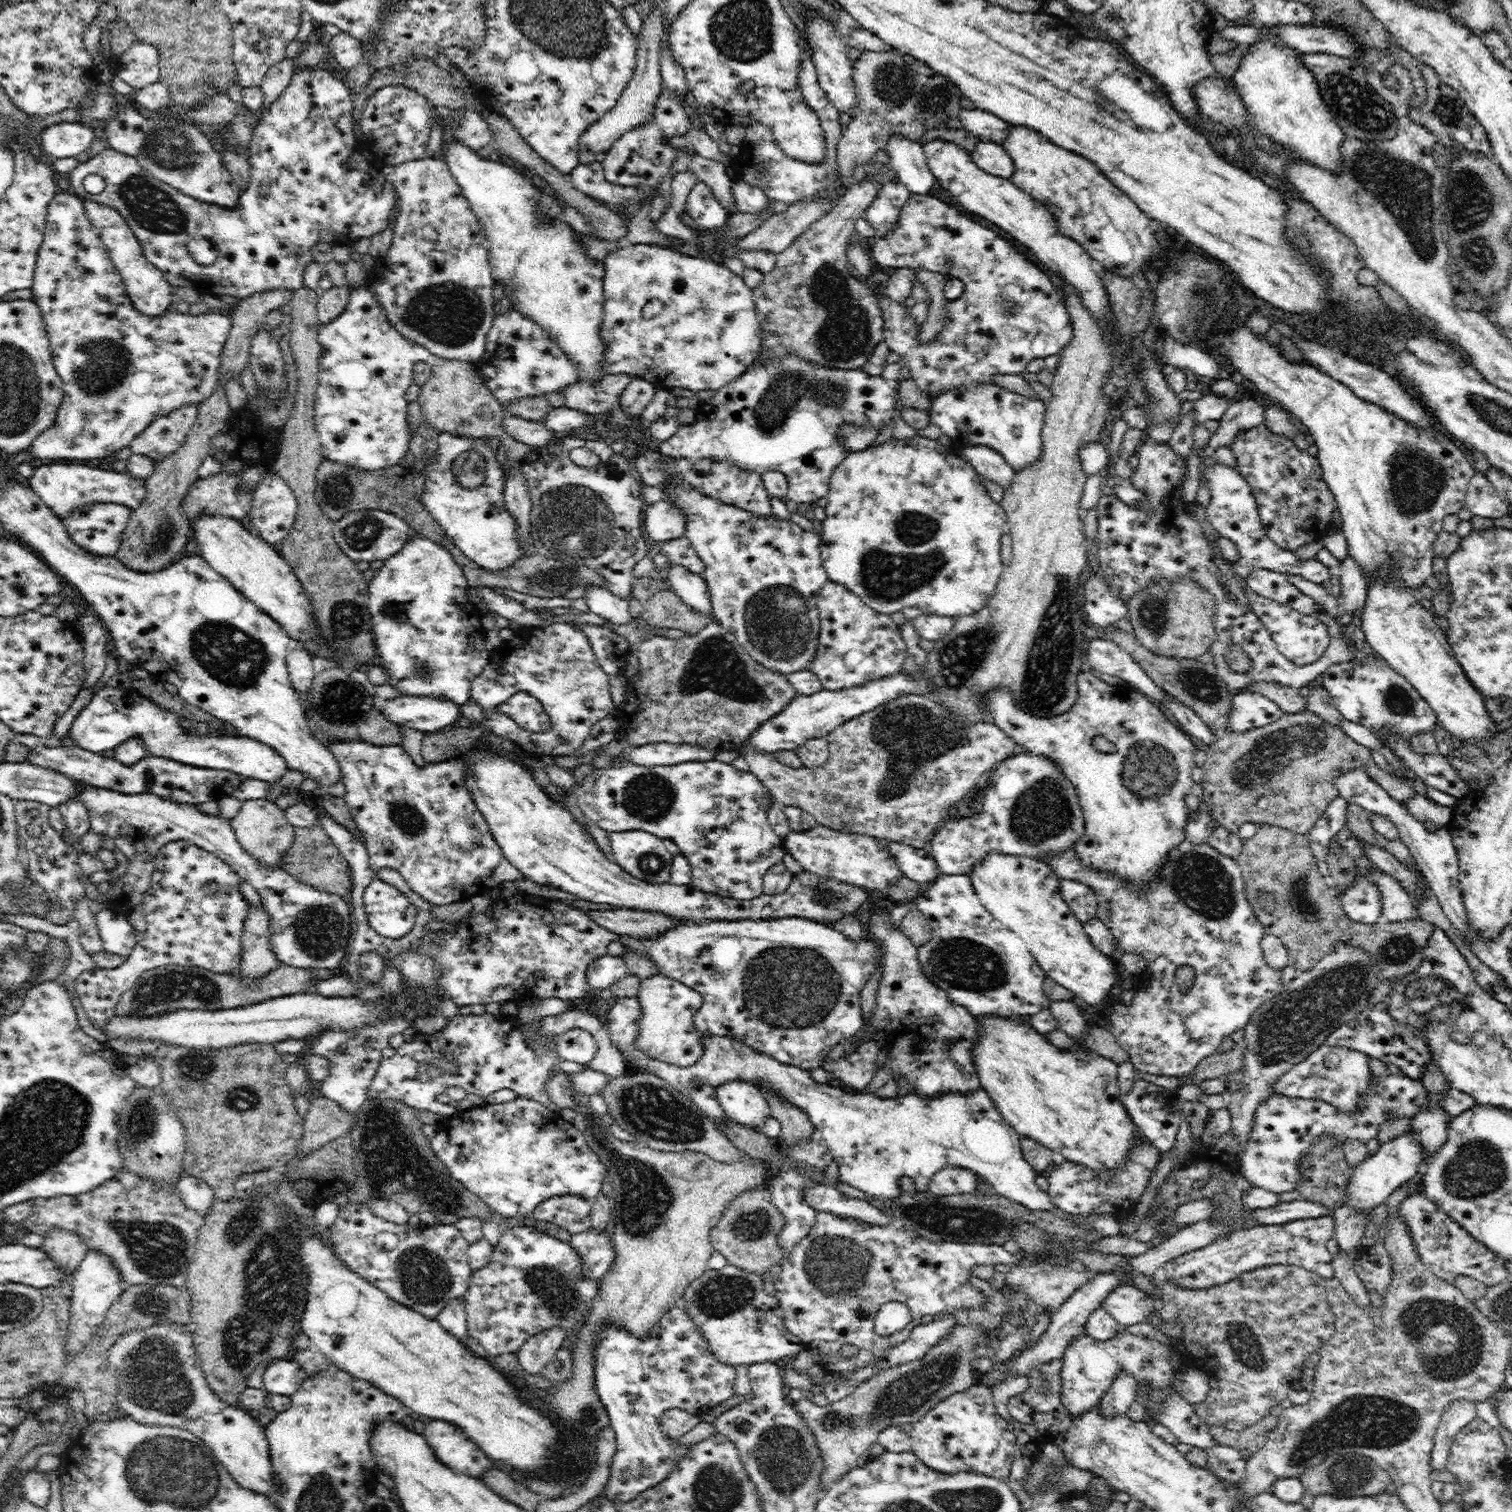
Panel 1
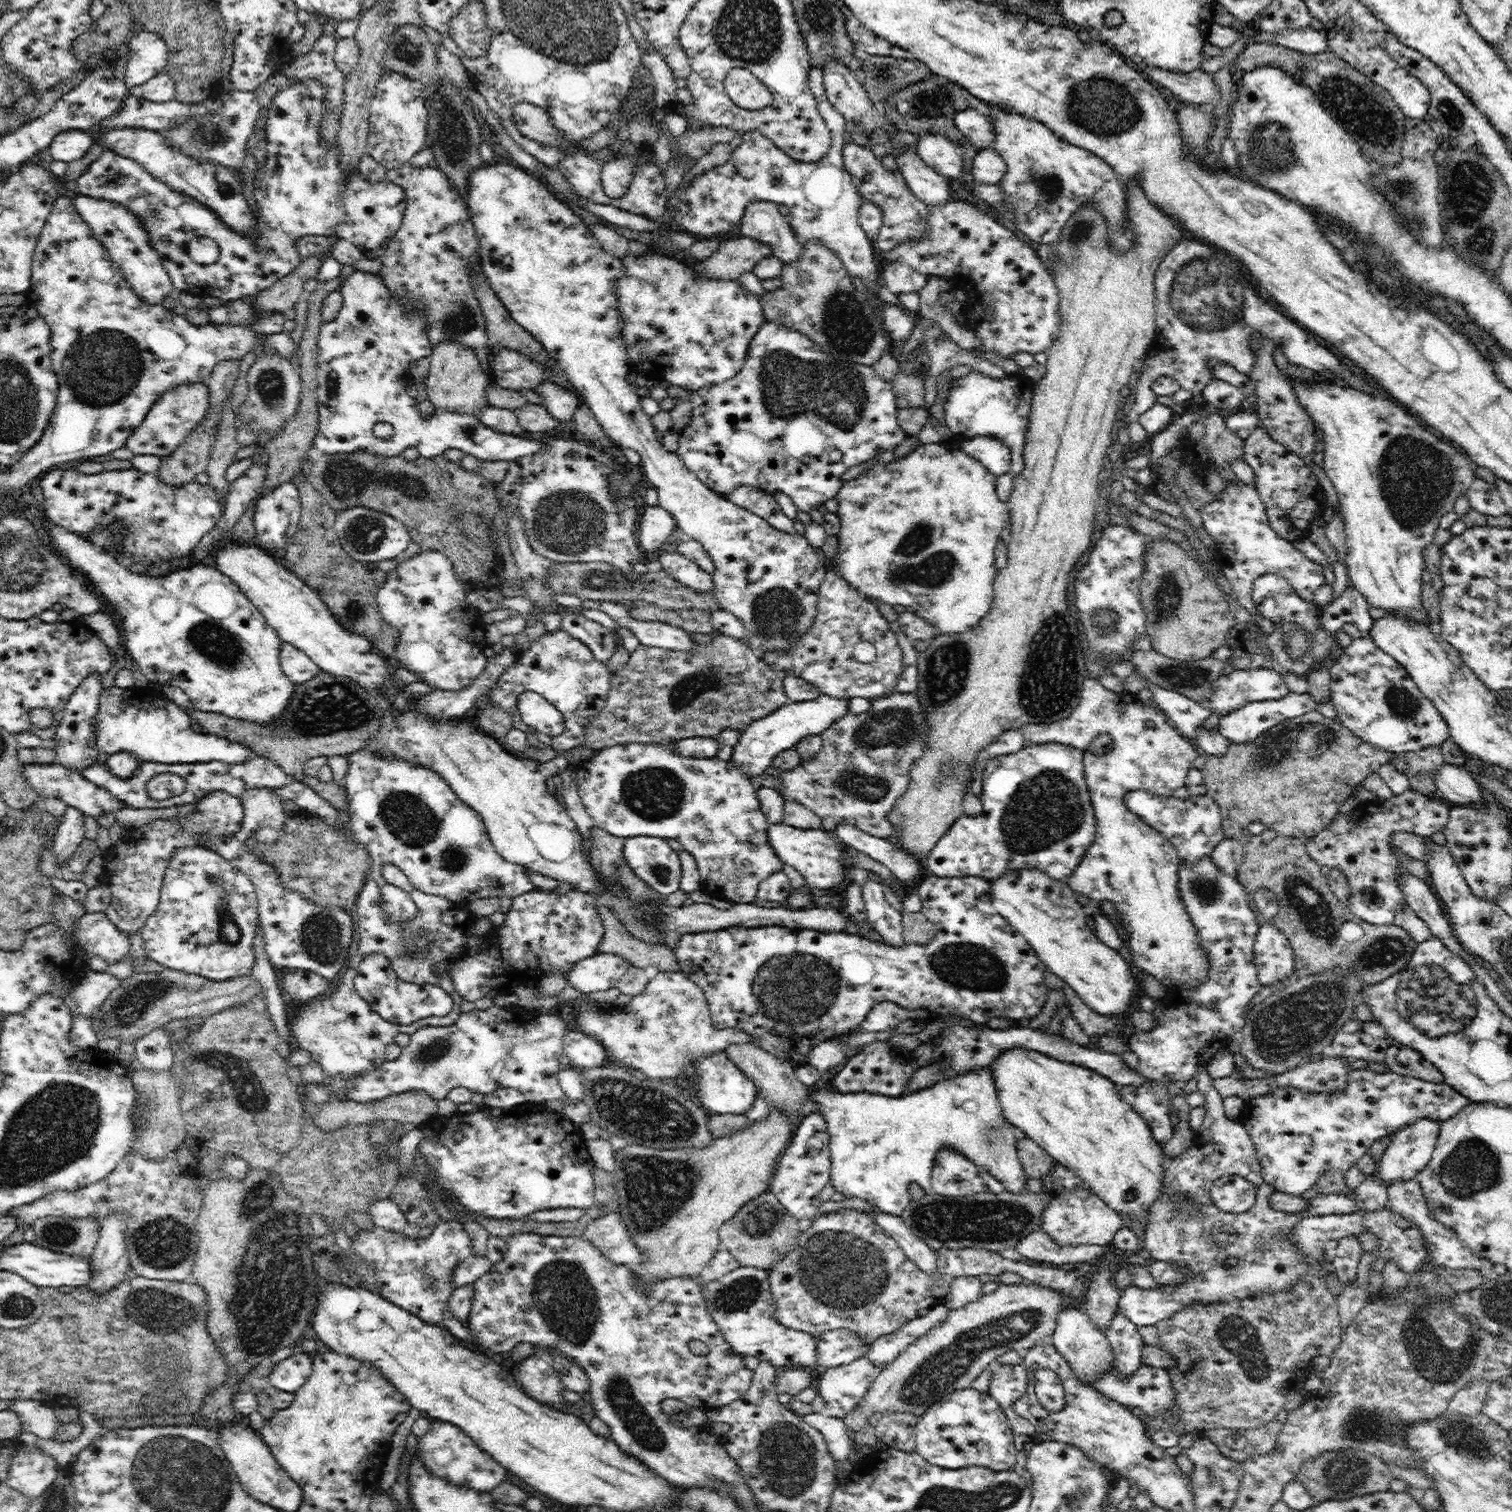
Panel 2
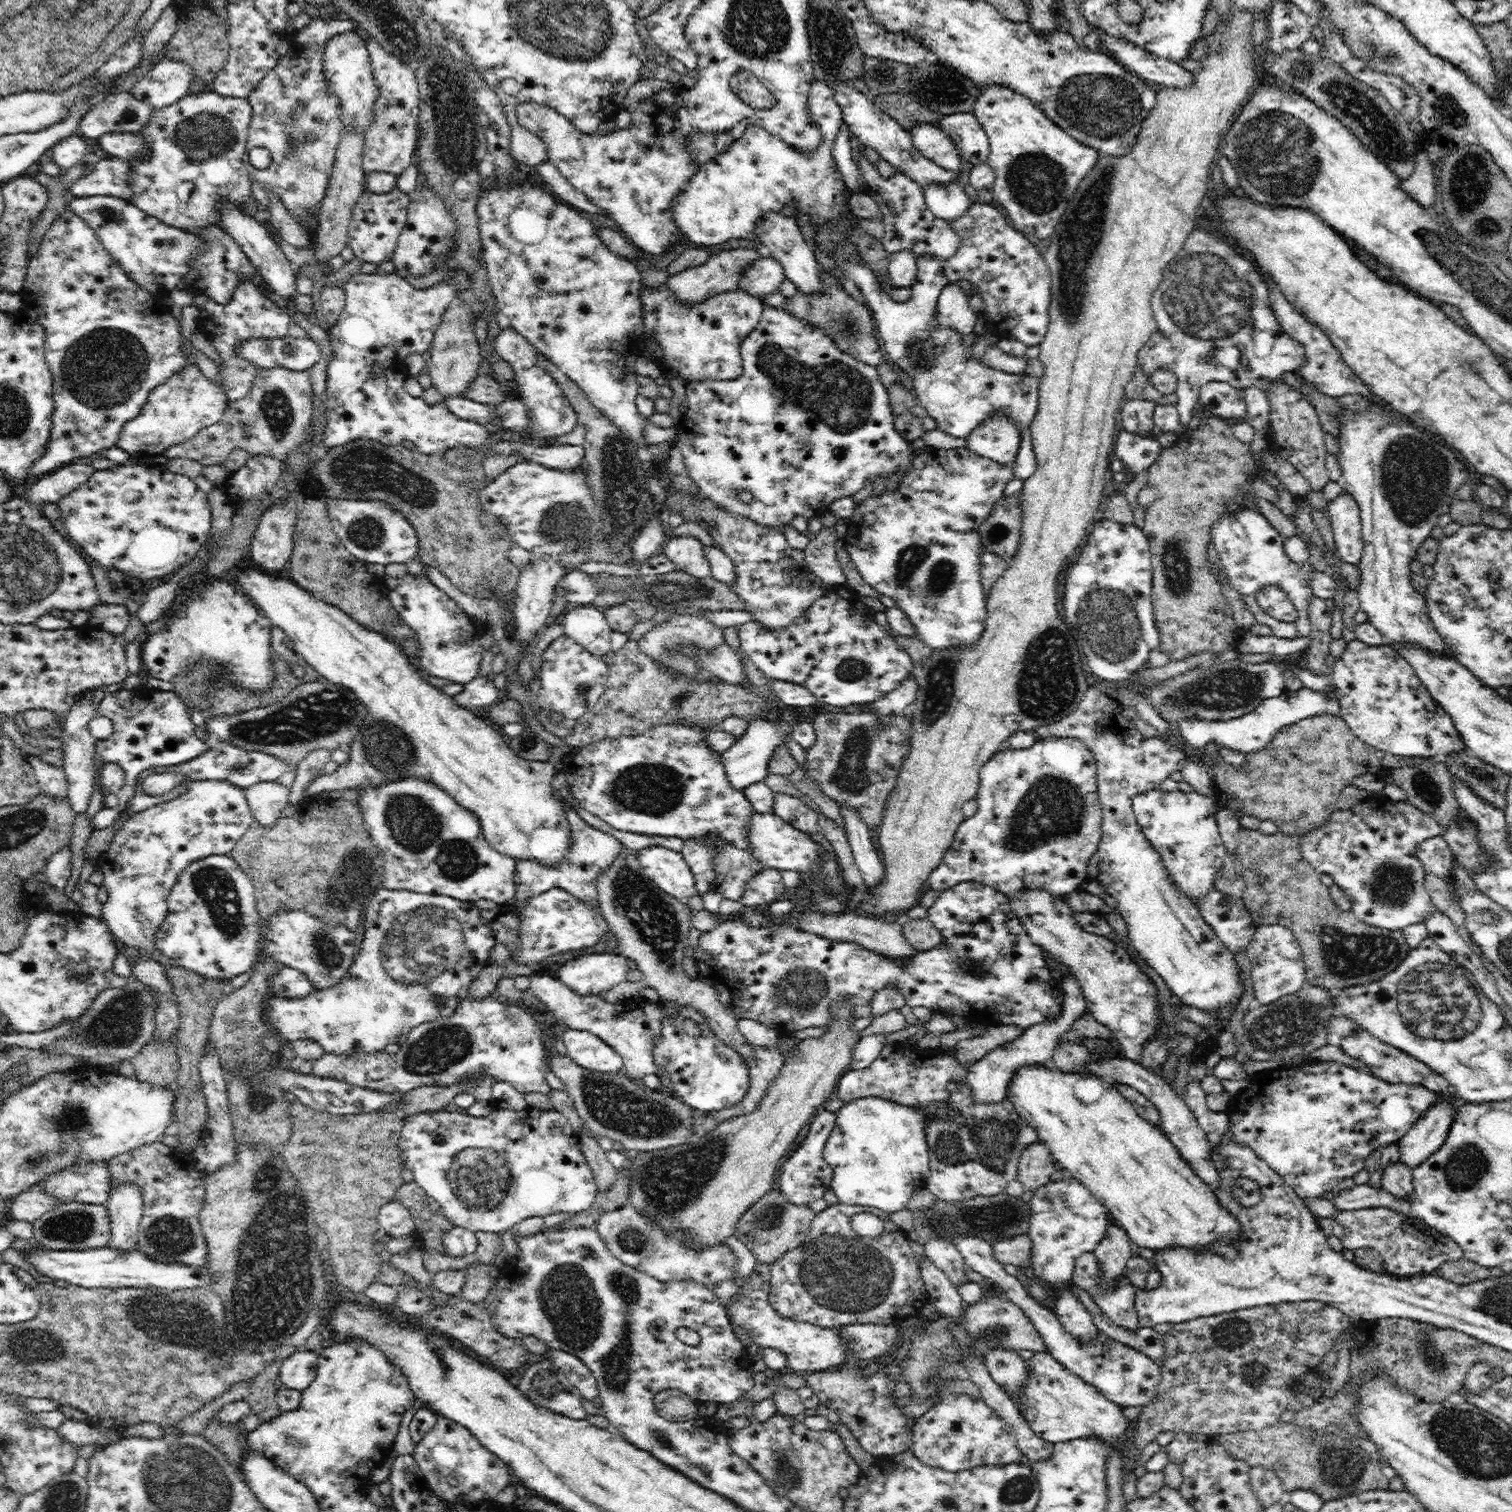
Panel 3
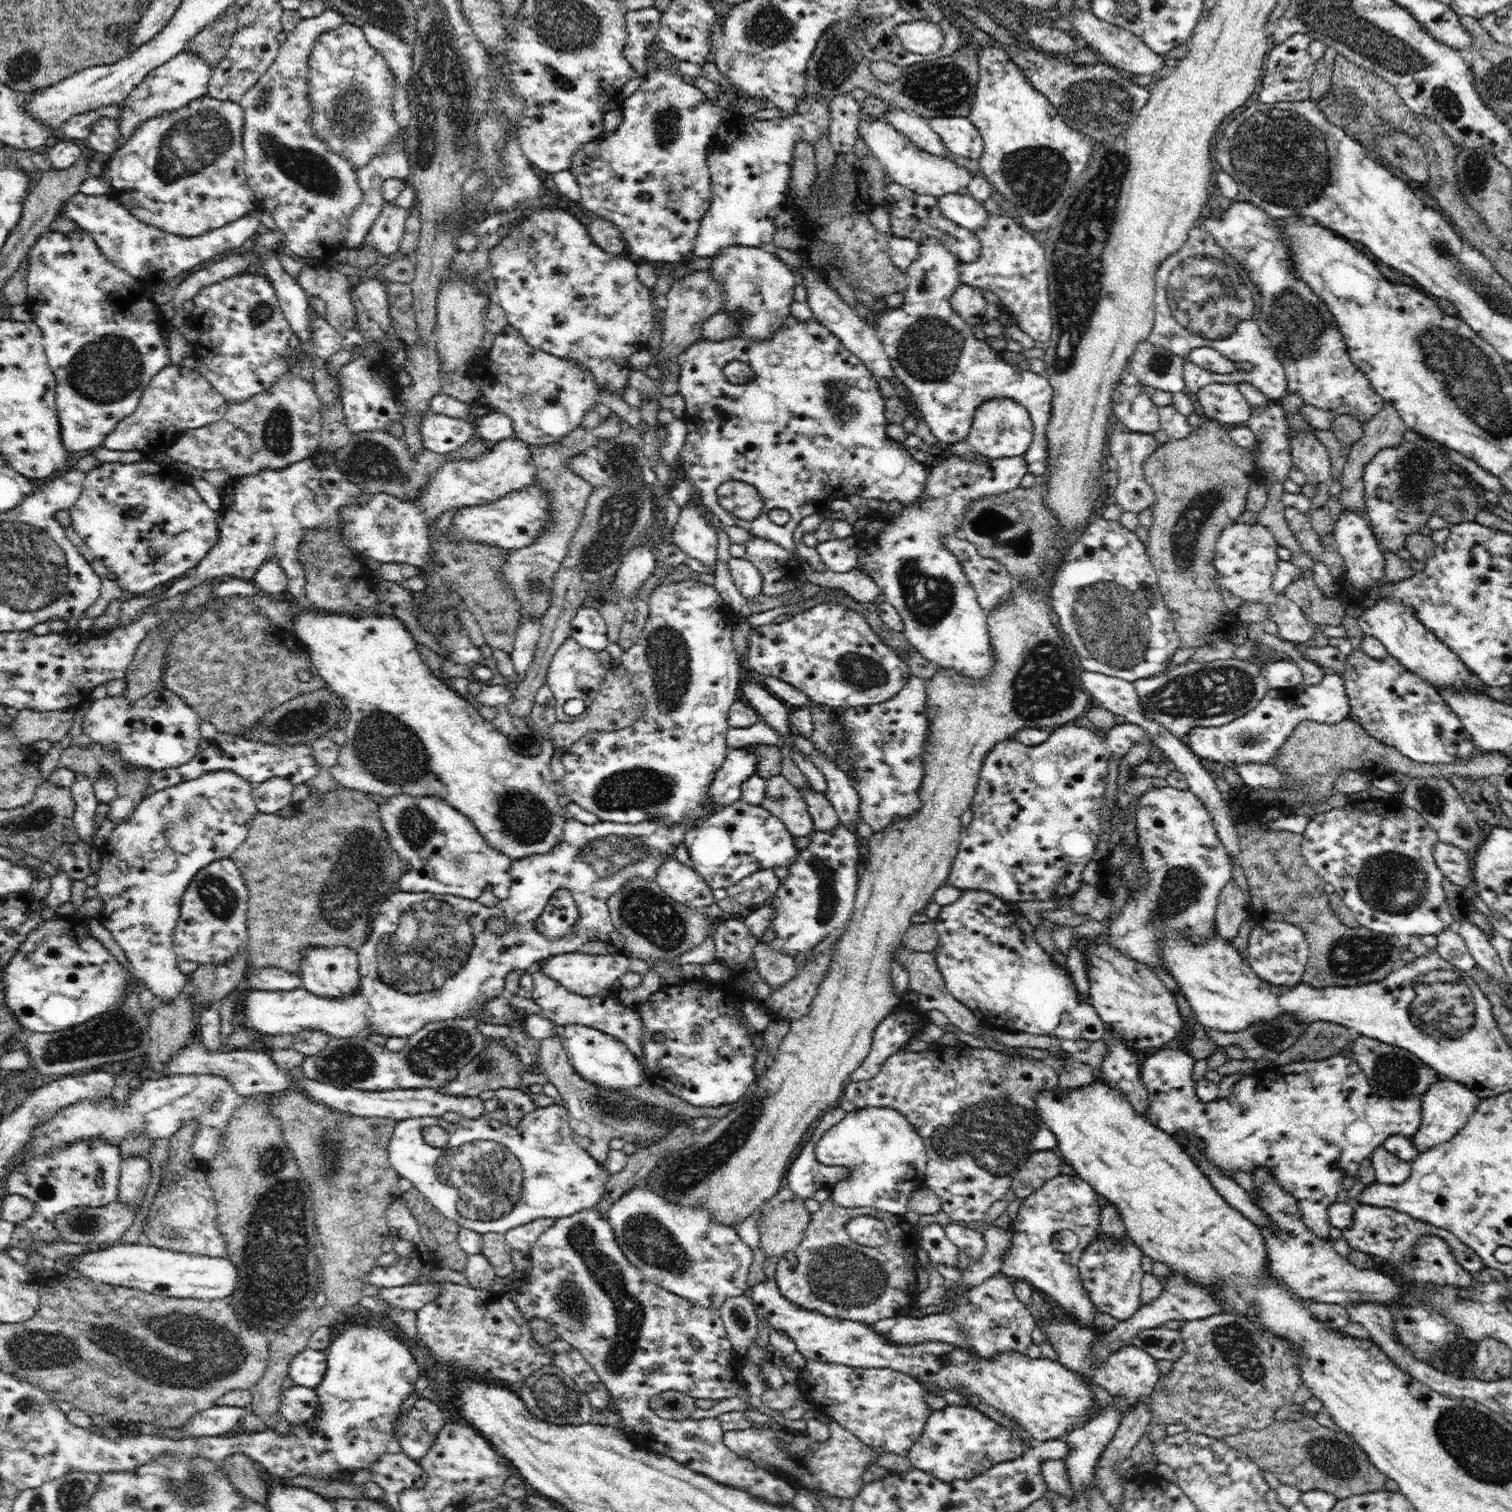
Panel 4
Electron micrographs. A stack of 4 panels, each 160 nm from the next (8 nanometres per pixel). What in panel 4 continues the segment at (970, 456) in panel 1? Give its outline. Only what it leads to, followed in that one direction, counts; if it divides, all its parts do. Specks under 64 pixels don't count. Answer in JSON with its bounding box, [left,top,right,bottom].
[966,398,1033,459]

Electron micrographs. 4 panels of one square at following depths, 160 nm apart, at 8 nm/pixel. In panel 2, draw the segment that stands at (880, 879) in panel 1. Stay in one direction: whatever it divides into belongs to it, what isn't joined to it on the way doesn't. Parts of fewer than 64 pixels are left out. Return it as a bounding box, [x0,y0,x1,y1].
[768,823,854,892]

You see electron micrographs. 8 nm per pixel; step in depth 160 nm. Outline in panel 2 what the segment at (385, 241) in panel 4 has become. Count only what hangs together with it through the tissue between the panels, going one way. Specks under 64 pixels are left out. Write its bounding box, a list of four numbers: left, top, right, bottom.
[74,78,407,302]

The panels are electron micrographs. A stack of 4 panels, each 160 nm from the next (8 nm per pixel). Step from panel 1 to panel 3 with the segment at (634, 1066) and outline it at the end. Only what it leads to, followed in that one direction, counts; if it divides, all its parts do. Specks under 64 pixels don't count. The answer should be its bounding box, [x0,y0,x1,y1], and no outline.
[823,971,1087,1214]

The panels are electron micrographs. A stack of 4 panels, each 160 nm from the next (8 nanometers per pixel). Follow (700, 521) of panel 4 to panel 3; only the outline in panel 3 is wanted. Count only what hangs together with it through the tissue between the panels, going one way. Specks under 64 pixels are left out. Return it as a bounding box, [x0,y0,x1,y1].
[663,533,710,578]

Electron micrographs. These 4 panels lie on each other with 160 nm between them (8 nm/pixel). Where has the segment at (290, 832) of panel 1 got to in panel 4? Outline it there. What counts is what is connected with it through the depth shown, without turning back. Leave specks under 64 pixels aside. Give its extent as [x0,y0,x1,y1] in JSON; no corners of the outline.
[252,777,294,814]

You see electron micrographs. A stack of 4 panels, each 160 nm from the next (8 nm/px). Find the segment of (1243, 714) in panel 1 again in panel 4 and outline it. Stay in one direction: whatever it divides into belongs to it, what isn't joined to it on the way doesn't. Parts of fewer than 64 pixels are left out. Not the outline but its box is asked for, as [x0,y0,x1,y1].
[1187,673,1350,768]

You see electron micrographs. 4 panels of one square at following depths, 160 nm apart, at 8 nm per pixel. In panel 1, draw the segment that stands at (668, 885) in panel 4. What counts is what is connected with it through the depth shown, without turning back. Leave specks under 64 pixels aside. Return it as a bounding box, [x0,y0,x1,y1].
[610,831,673,884]

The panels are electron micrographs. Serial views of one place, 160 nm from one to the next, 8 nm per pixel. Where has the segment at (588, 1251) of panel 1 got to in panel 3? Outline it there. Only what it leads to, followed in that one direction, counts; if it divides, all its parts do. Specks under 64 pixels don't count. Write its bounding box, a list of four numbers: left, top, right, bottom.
[595,1203,736,1290]

